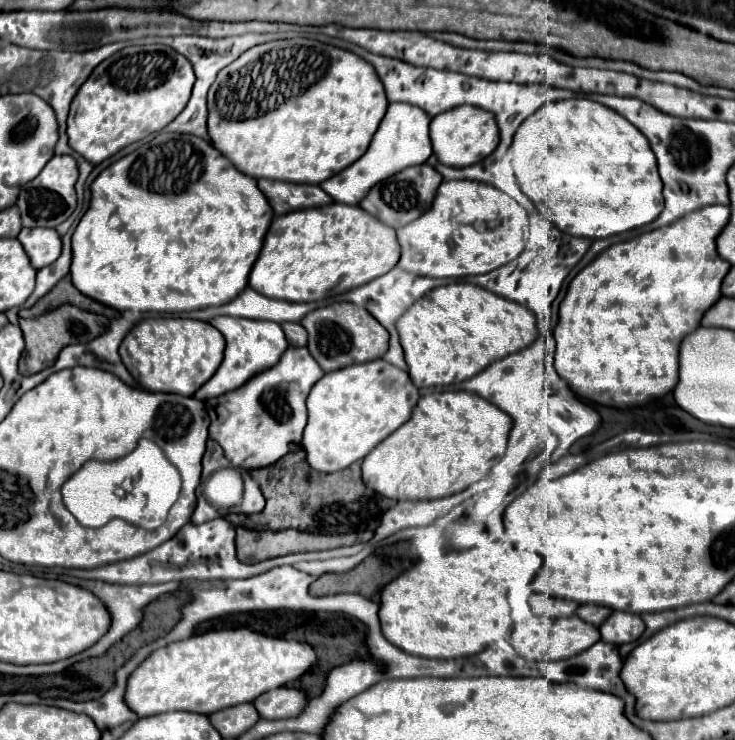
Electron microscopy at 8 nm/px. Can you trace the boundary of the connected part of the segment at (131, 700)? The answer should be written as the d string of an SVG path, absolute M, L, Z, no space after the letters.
M249 628L211 630L153 651L129 675L125 703L139 717L167 711L215 713L239 703L251 703L265 691L301 677L315 661L307 643L261 635Z

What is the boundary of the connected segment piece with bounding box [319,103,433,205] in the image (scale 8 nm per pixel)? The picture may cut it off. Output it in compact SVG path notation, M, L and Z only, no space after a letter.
M389 103L389 109L377 129L375 139L371 141L367 153L359 161L355 161L353 165L343 169L343 173L337 173L335 177L323 181L319 187L325 193L329 193L337 203L357 205L375 183L395 175L397 171L401 171L405 167L421 165L431 157L433 149L431 149L431 139L429 139L429 123L431 123L431 117L427 113L423 113L423 109L409 105L409 103Z

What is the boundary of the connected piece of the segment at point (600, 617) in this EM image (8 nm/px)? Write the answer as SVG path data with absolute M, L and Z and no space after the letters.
M579 605L575 615L583 617L583 621L599 627L611 615L611 609L609 607L601 607L601 605Z

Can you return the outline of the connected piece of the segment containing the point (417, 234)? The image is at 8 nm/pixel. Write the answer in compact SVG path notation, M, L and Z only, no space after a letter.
M443 181L437 189L431 209L409 225L399 227L397 241L401 245L401 257L397 267L423 277L467 277L489 273L509 261L513 261L525 247L525 231L529 227L527 211L511 199L507 193L493 185L479 181Z

